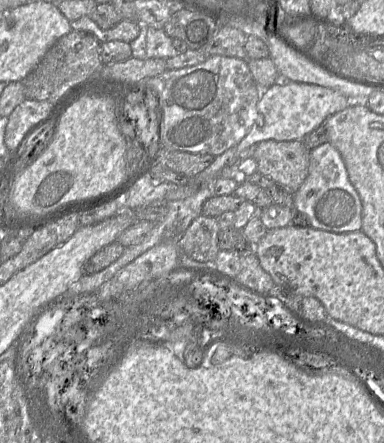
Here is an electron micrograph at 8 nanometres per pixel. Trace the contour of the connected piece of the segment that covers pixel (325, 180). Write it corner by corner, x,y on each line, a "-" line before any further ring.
330,142
310,151
308,176
293,197
294,209
307,217
312,228
339,234
361,231
361,199
349,180
341,154

